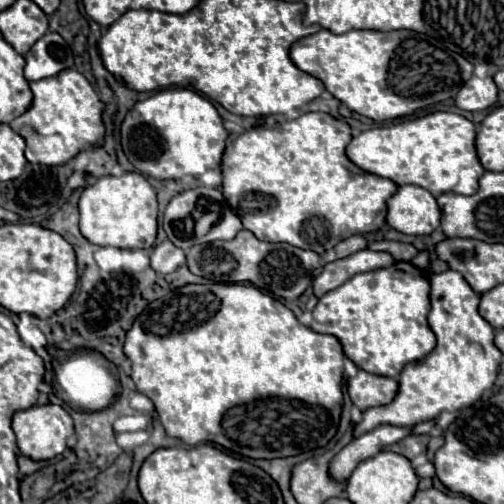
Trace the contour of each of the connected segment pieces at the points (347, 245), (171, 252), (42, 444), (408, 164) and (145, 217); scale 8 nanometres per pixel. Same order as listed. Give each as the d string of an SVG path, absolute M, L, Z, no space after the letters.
M356 234L356 236L350 236L350 238L342 240L342 242L338 242L334 250L336 250L338 258L344 258L344 256L350 256L350 254L360 252L360 250L366 250L366 248L368 248L366 238L360 236L360 234Z
M164 240L162 244L152 248L150 254L150 266L160 272L160 274L170 274L174 272L178 266L182 266L186 262L186 256L180 248L176 248L170 240Z
M54 404L32 406L28 410L16 412L12 418L12 428L16 432L20 454L32 460L48 460L62 454L68 448L68 438L74 434L72 416L62 406L54 406Z
M432 112L422 118L366 130L352 138L346 156L364 172L388 178L398 186L416 184L434 196L444 192L474 194L484 168L474 148L474 124L454 112Z
M138 172L122 176L102 176L82 190L78 200L80 232L96 246L150 248L158 230L158 202L150 182Z

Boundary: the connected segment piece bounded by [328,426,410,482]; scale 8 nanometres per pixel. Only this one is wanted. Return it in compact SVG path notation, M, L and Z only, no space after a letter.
M378 426L372 432L366 432L358 438L354 438L348 446L344 446L328 466L328 474L336 482L346 482L352 470L366 458L372 458L378 454L384 446L396 444L404 436L410 434L410 428L398 428L398 426Z

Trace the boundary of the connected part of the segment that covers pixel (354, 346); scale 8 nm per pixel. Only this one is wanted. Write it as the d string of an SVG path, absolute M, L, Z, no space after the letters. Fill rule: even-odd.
M410 262L356 274L318 300L310 328L320 334L336 336L344 354L358 368L396 380L404 364L424 358L436 344L426 322L430 310L428 294L430 282L426 274Z

